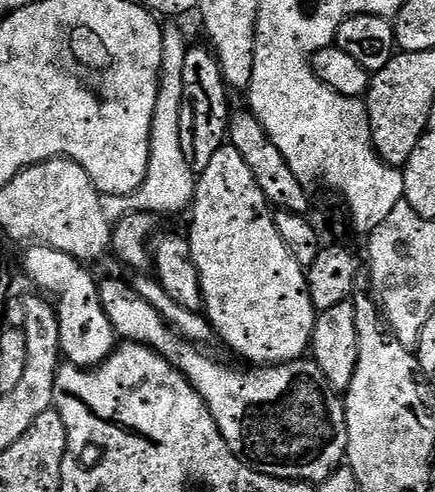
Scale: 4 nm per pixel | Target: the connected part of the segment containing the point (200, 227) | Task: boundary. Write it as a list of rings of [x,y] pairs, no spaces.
[[[224,144],[216,152],[216,156],[212,156],[212,160],[208,160],[206,167],[197,175],[192,203],[193,210],[194,219],[190,222],[190,234],[188,233],[191,250],[190,258],[194,262],[195,272],[200,280],[204,313],[209,318],[215,335],[221,341],[223,338],[240,357],[247,358],[250,361],[247,363],[250,364],[277,364],[279,362],[299,361],[305,355],[302,353],[307,353],[310,350],[310,337],[314,331],[314,319],[316,317],[310,294],[306,290],[306,270],[290,255],[288,248],[284,248],[284,240],[280,240],[280,232],[276,232],[274,214],[267,203],[264,192],[260,192],[260,184],[256,184],[256,176],[252,176],[252,168],[248,168],[248,164],[244,164],[244,156],[240,156],[240,152],[236,152],[234,146]]]

